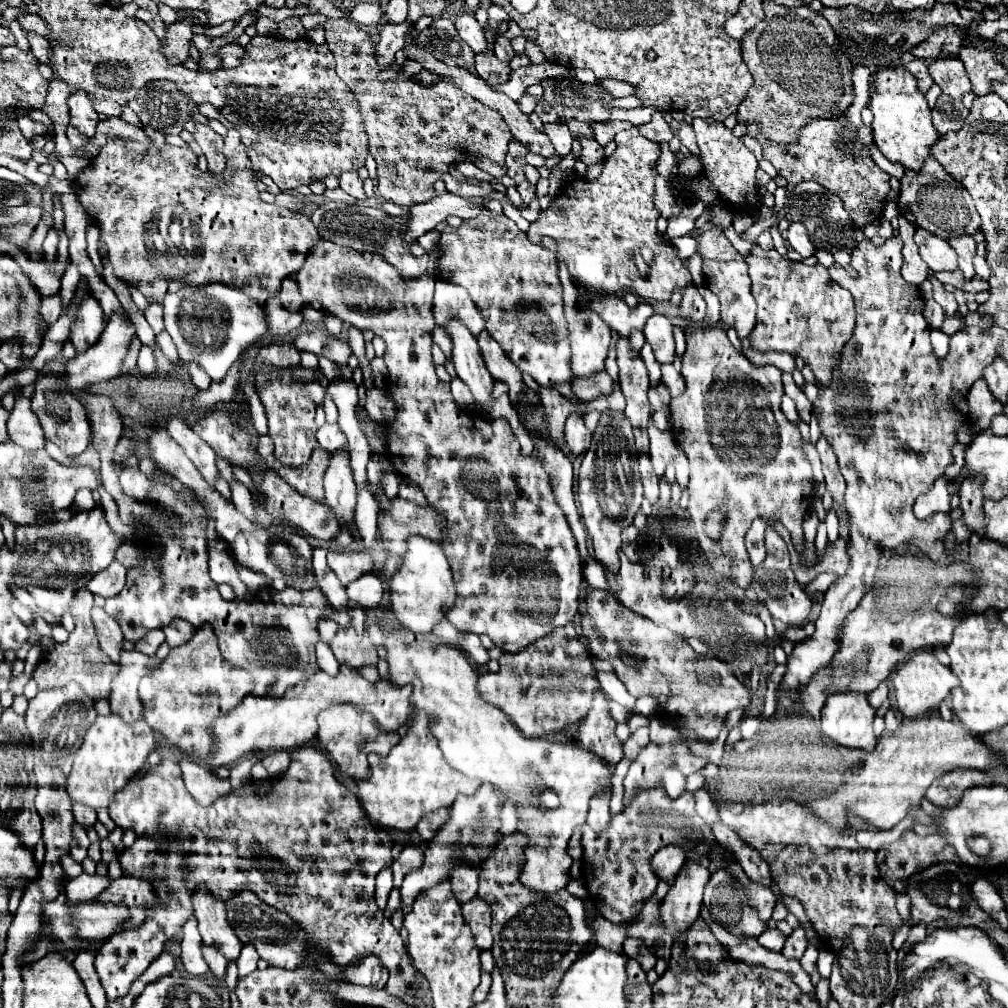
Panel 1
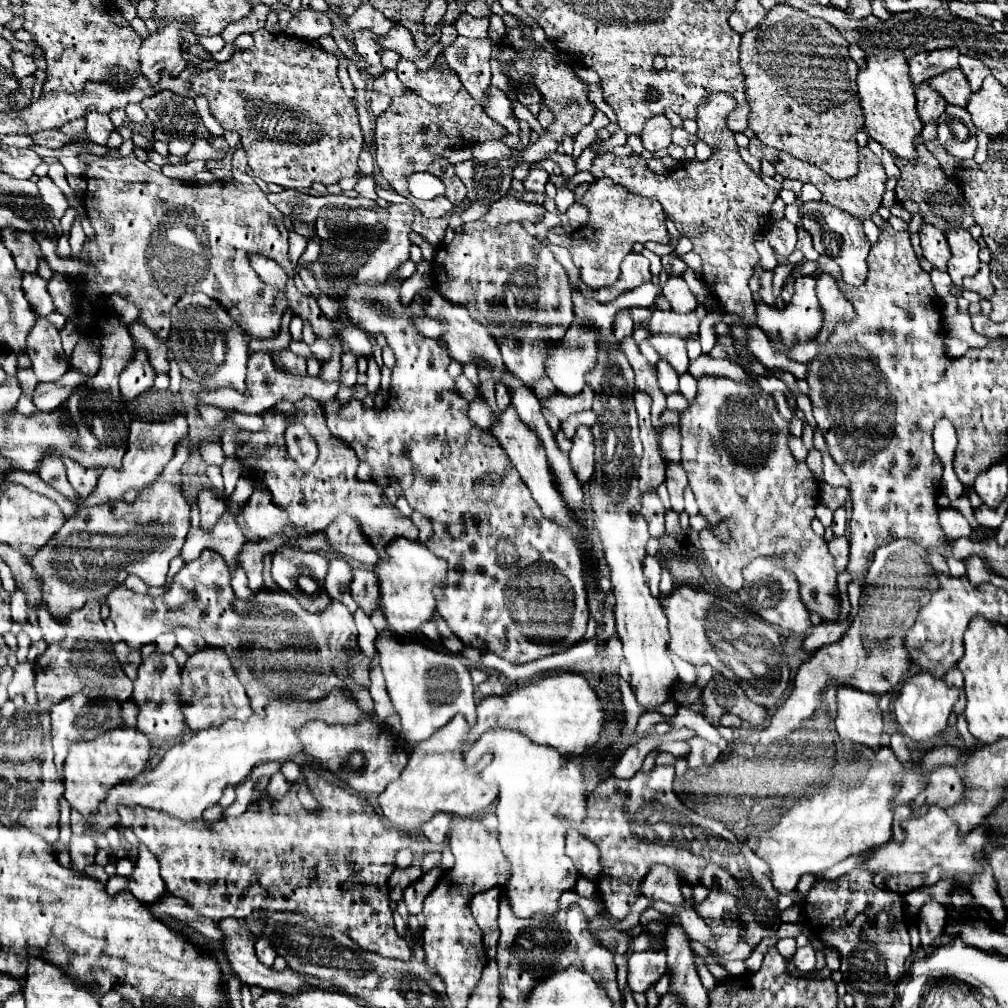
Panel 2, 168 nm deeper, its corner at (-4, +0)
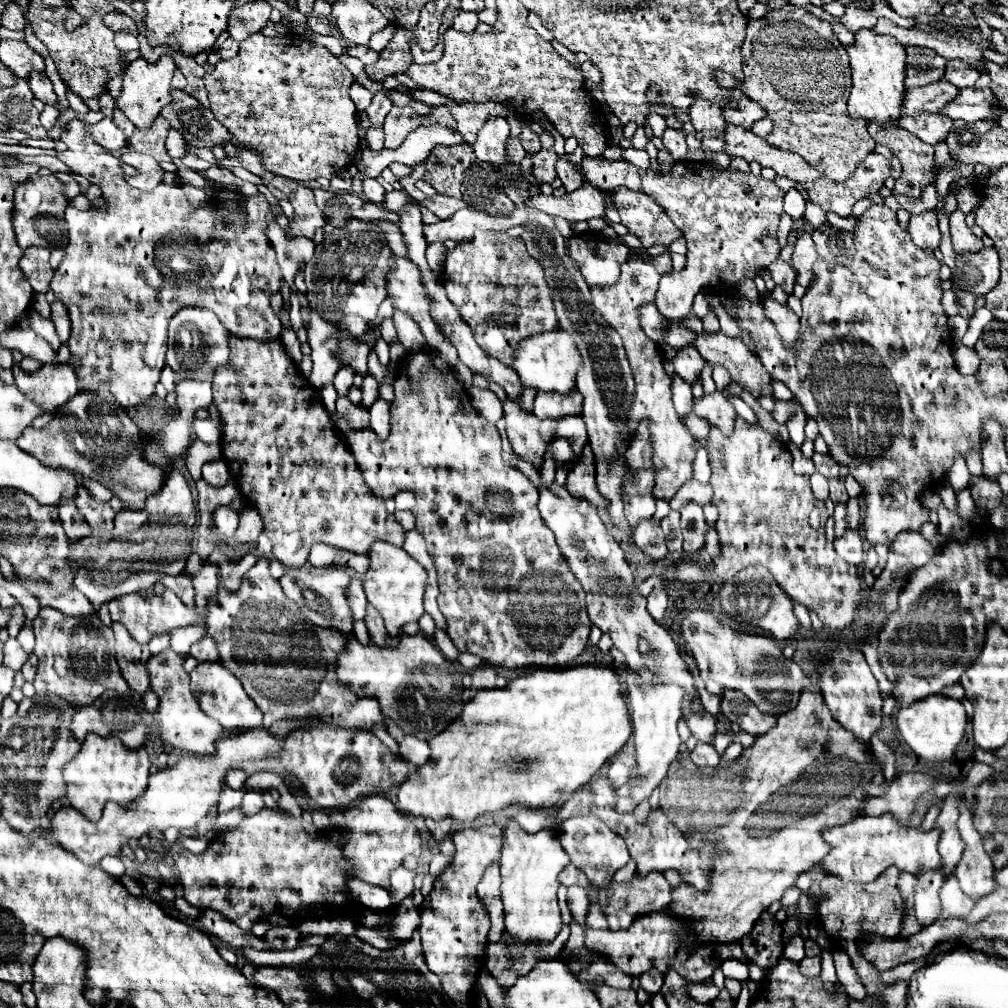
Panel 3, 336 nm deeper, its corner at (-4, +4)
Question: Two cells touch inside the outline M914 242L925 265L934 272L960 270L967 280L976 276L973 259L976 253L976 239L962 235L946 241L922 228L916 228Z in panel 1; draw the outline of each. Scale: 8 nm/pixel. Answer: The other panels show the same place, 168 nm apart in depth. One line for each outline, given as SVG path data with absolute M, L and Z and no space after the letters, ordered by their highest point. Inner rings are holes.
M916 228L913 238L920 256L929 269L934 272L959 270L956 251L948 244L948 241L922 228Z
M962 235L950 239L948 244L956 251L959 270L967 280L974 279L976 276L973 259L976 253L976 239L972 235Z

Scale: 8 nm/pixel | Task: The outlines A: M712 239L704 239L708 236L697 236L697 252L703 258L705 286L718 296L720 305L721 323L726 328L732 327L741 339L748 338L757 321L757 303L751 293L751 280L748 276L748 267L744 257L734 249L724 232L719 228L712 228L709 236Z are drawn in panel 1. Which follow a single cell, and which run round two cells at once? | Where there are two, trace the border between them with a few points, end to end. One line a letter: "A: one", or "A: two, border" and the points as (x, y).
A: one

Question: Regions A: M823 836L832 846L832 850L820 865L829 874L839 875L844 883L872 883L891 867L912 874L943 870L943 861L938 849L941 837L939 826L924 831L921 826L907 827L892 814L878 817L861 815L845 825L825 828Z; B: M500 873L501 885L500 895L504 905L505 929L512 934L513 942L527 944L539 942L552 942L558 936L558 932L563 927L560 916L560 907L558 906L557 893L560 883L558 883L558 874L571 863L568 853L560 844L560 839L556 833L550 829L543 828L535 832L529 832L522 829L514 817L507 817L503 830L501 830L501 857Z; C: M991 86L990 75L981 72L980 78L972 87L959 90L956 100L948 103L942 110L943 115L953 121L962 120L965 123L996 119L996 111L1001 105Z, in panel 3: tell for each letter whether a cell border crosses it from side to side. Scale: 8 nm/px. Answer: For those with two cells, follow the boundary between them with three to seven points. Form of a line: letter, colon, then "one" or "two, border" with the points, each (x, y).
A: one
B: one
C: one

